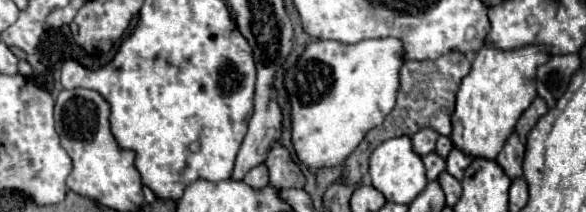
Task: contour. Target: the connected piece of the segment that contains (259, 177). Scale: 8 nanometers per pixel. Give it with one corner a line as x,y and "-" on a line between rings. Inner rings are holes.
261,164
261,166
255,166
253,170
249,170
247,174
245,174
245,178
243,178
243,182
247,182
251,188
255,188
255,190
261,190
263,186
267,186
269,184
269,172
267,172
267,168

